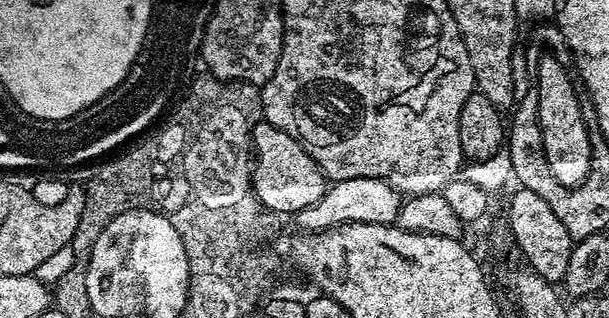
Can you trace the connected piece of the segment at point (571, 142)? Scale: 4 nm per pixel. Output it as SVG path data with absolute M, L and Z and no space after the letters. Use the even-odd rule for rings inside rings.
M546 53L533 67L533 86L539 98L539 128L549 169L557 181L566 187L579 187L591 171L591 131L583 120L583 107L575 92L572 72L563 68L562 58ZM555 58L555 59L554 59ZM571 75L572 79L571 80ZM575 82L575 83L574 83Z

